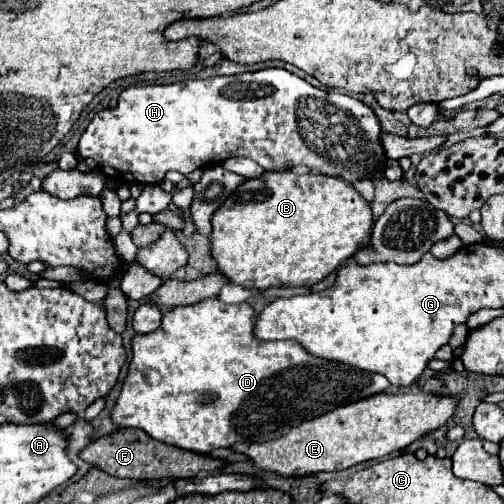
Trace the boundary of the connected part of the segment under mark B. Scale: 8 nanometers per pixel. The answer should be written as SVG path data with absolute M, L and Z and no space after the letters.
M291 169L271 173L265 171L257 179L247 179L235 189L235 193L215 211L211 219L211 249L217 259L219 271L233 283L245 289L267 287L311 287L329 273L333 273L341 261L353 257L357 249L363 249L371 241L373 213L371 203L365 201L351 183L341 177L329 177L323 173L295 173Z

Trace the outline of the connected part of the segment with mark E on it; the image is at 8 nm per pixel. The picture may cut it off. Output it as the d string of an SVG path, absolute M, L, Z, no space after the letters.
M377 393L351 405L343 405L317 419L293 427L287 435L267 443L239 443L233 449L251 457L259 469L281 475L305 475L319 471L341 471L357 463L379 459L405 449L409 443L443 427L457 409L455 397L437 393Z

